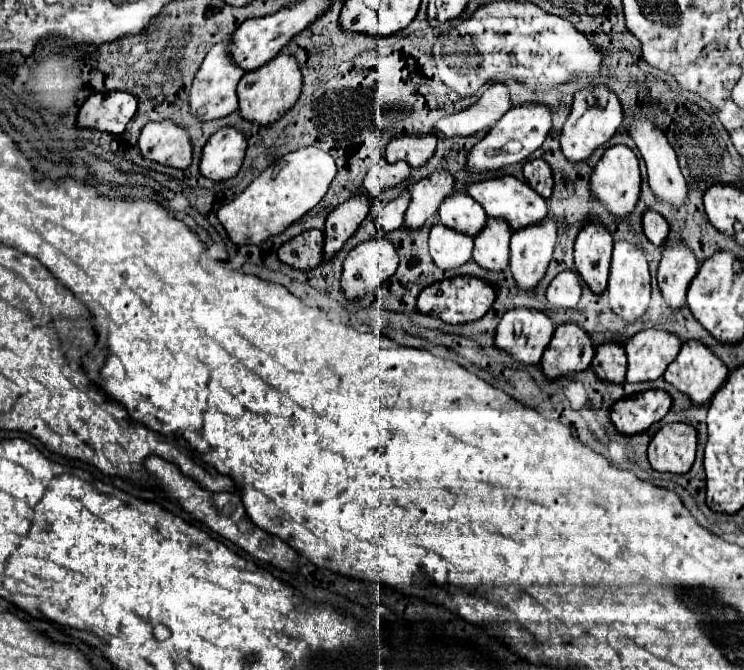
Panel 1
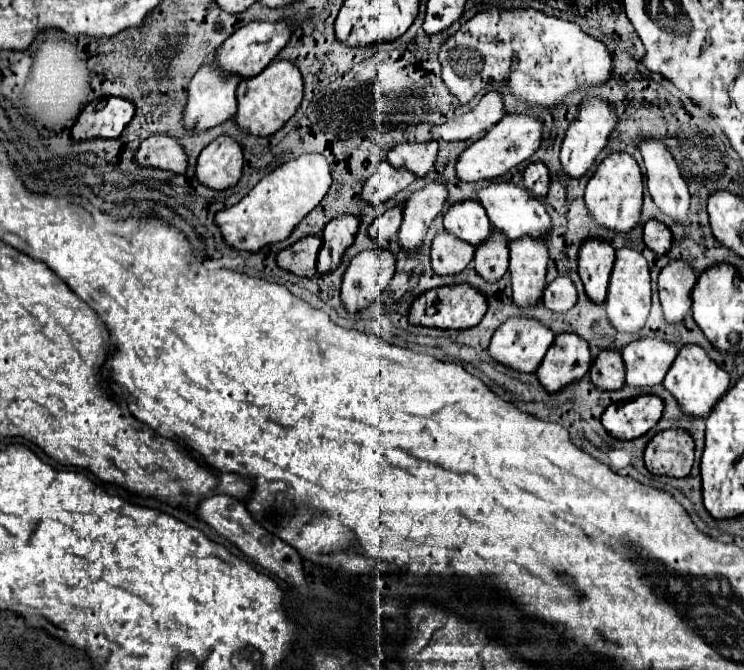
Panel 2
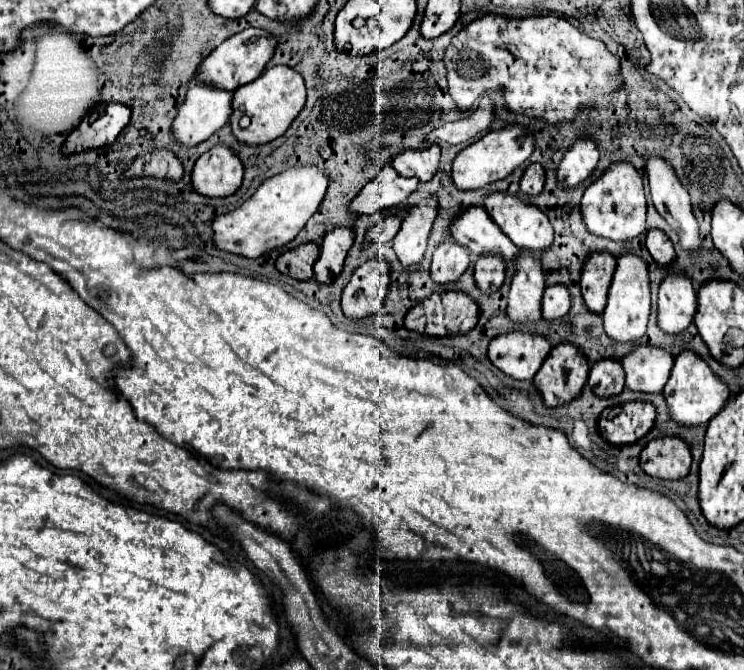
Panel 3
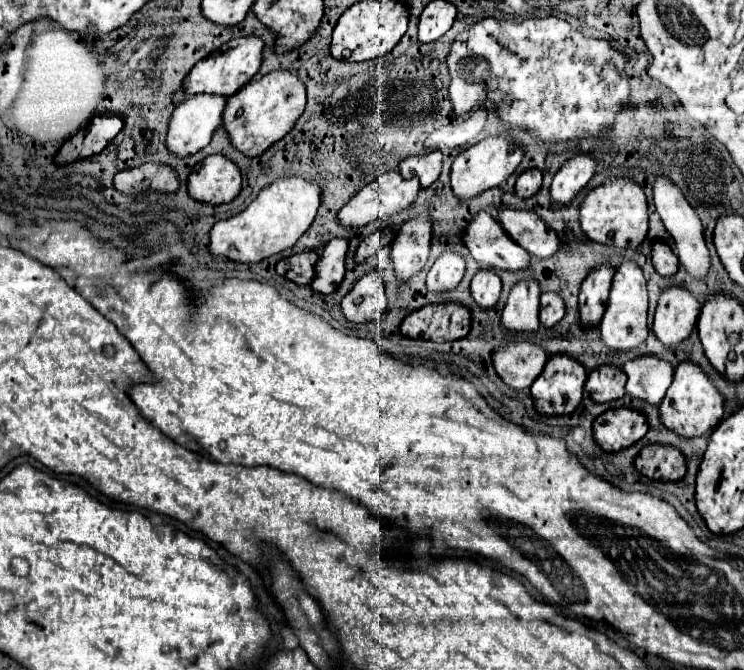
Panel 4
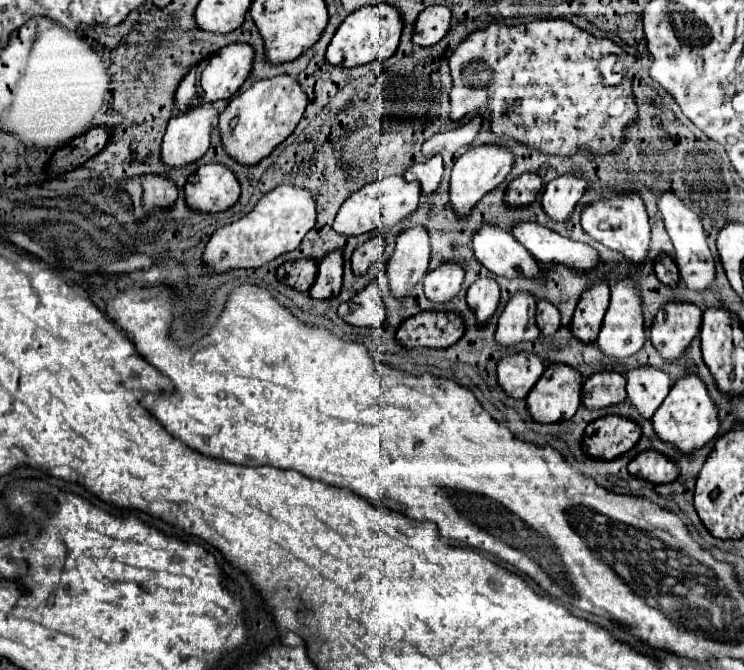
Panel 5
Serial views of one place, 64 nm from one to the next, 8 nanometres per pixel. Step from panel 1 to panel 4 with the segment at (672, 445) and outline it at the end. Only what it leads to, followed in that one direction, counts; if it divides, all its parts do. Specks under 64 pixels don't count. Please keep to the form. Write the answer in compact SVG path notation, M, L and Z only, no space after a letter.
M648 444L636 456L634 466L652 480L682 480L686 474L686 456L670 444Z

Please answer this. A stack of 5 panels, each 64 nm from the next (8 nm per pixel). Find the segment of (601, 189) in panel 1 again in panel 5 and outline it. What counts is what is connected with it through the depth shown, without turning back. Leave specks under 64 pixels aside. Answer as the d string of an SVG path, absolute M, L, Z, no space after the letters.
M620 192L620 194L602 194L600 200L588 204L582 210L582 228L586 234L590 234L600 244L620 252L634 264L642 264L642 260L648 254L648 242L650 242L650 224L648 214L644 208L644 200L640 194L634 192Z

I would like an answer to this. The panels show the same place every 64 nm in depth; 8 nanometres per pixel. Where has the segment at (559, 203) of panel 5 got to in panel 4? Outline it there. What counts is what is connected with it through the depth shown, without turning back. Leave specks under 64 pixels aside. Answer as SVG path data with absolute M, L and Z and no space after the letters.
M578 152L568 158L562 168L556 172L552 180L552 200L554 202L570 202L594 176L596 156L588 152Z

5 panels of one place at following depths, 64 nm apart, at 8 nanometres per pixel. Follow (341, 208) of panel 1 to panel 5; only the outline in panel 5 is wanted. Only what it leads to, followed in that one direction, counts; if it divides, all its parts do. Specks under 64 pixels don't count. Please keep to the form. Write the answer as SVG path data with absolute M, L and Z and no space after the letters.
M336 248L318 264L316 282L312 284L308 294L320 300L334 298L342 286L342 266L344 266L344 258L342 258L340 248Z

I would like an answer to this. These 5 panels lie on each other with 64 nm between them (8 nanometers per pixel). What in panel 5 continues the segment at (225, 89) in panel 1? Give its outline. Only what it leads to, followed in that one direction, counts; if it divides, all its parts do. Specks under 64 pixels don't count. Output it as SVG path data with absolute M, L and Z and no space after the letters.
M202 102L186 112L174 114L162 142L162 162L168 166L184 166L204 156L220 108L216 102Z

